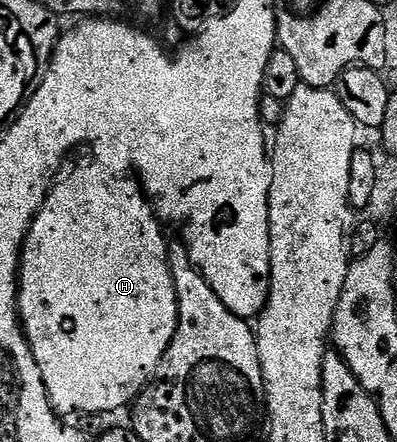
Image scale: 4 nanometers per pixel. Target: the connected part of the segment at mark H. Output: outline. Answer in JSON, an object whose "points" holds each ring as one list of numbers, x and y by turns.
{"points":[[96,159,81,160,62,167,50,187,45,201,37,211,37,216,25,236,25,245,21,248,21,267,17,286,17,310,21,317,21,327,29,339,29,349,39,366,39,374,45,383,49,403,58,413,64,412,113,412,116,408,132,405,133,401,149,383,153,372,159,366,167,346,177,329,177,295,175,282,171,278,169,265,170,245,165,244,165,232,162,221,158,220,149,197,141,189,136,179,125,176,112,176,104,163]]}

